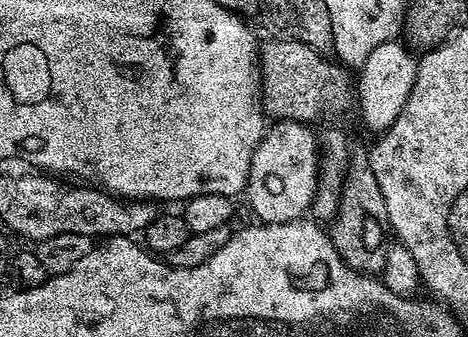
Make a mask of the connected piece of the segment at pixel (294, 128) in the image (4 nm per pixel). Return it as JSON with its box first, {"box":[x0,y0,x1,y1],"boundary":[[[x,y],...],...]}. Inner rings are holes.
{"box":[245,120,319,225],"boundary":[[[276,120],[266,130],[261,143],[253,151],[247,176],[245,197],[251,200],[251,209],[265,225],[276,225],[300,220],[315,200],[319,178],[319,143],[312,126],[301,121]]]}

